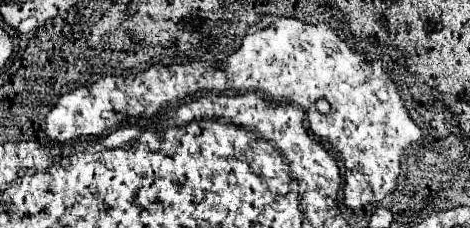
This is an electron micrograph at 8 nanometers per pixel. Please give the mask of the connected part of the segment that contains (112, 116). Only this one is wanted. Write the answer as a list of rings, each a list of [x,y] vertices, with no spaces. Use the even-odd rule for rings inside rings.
[[[278,18],[272,26],[258,30],[254,34],[248,34],[242,38],[240,48],[232,52],[222,62],[208,62],[208,60],[196,60],[188,64],[172,64],[162,66],[154,64],[148,70],[134,72],[128,76],[104,76],[90,86],[76,88],[64,96],[60,96],[58,104],[50,110],[46,116],[46,128],[44,134],[50,140],[66,142],[80,136],[98,136],[110,128],[118,128],[128,118],[140,118],[140,116],[152,116],[160,108],[168,106],[170,102],[184,100],[186,96],[192,96],[200,90],[254,90],[262,92],[272,100],[284,100],[290,104],[300,106],[306,116],[310,118],[312,132],[326,140],[328,144],[336,146],[336,152],[340,160],[346,166],[346,186],[344,186],[344,204],[348,208],[362,208],[368,204],[380,202],[386,194],[396,190],[396,180],[400,174],[400,158],[402,154],[412,148],[418,140],[422,140],[422,130],[410,120],[404,98],[400,96],[398,86],[390,78],[388,70],[380,60],[368,60],[356,50],[352,50],[340,36],[326,24],[306,24],[298,18]],[[324,98],[330,104],[328,114],[320,114],[316,108],[316,102]]]

